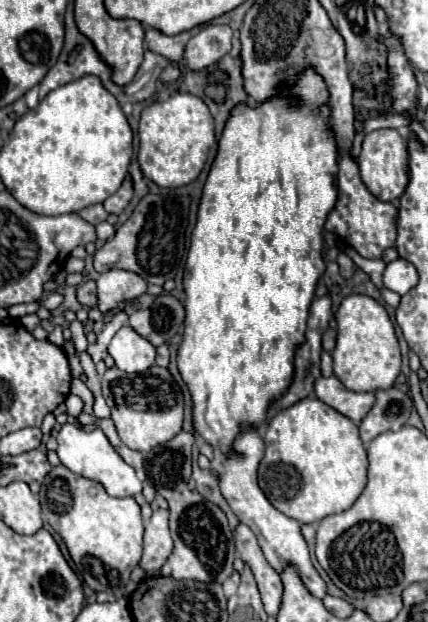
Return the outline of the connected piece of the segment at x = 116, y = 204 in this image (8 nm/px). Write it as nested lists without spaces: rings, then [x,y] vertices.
[[[126,177],[126,181],[122,183],[122,187],[104,201],[104,209],[106,209],[108,213],[122,213],[122,209],[130,203],[132,195],[134,195],[132,177]]]

